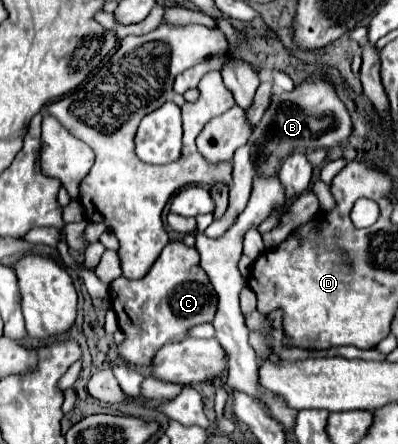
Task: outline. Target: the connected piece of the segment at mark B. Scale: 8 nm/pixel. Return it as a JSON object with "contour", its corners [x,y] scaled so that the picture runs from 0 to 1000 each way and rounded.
{"contour":[[[764,185],[759,194],[744,194],[739,207],[688,207],[678,216],[678,239],[658,270],[638,284],[633,306],[623,311],[623,324],[593,338],[588,347],[588,383],[583,383],[583,414],[578,414],[578,468],[553,495],[538,495],[513,527],[543,532],[558,527],[593,486],[618,468],[633,410],[643,396],[683,396],[693,383],[704,383],[709,365],[744,338],[784,338],[784,333],[839,333],[849,324],[864,324],[884,297],[884,275],[874,261],[869,239],[844,216],[829,185]]]}

